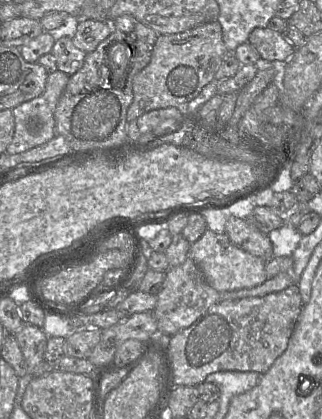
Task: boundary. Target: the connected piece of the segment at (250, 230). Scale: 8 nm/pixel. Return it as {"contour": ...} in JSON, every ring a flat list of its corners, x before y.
{"contour":[[231,216,227,219,225,233,238,248,266,261,273,258,273,246,268,235,245,219]]}

